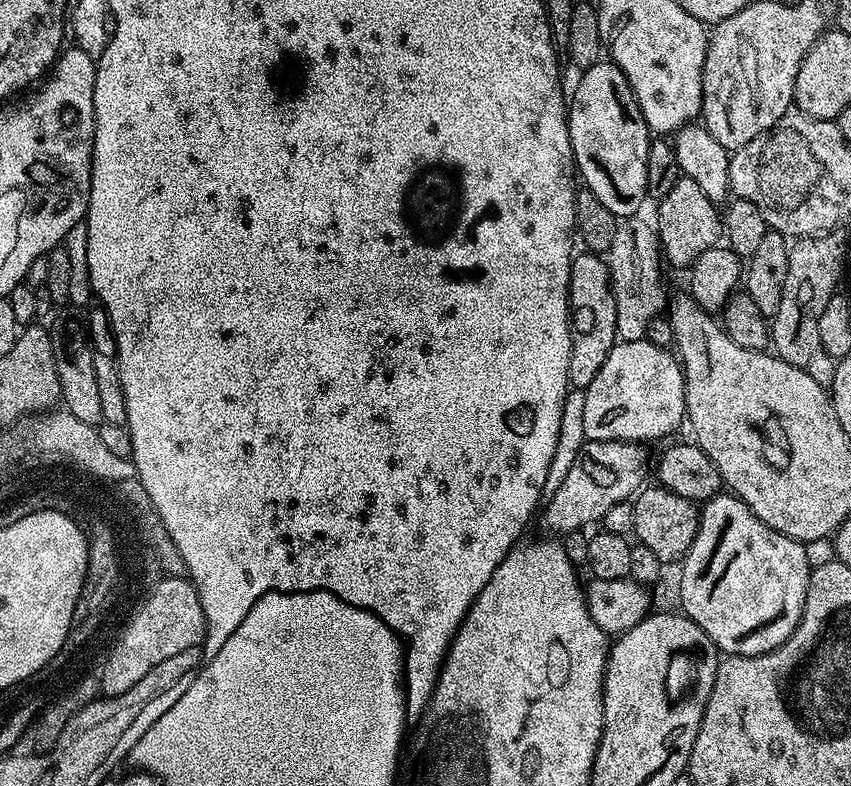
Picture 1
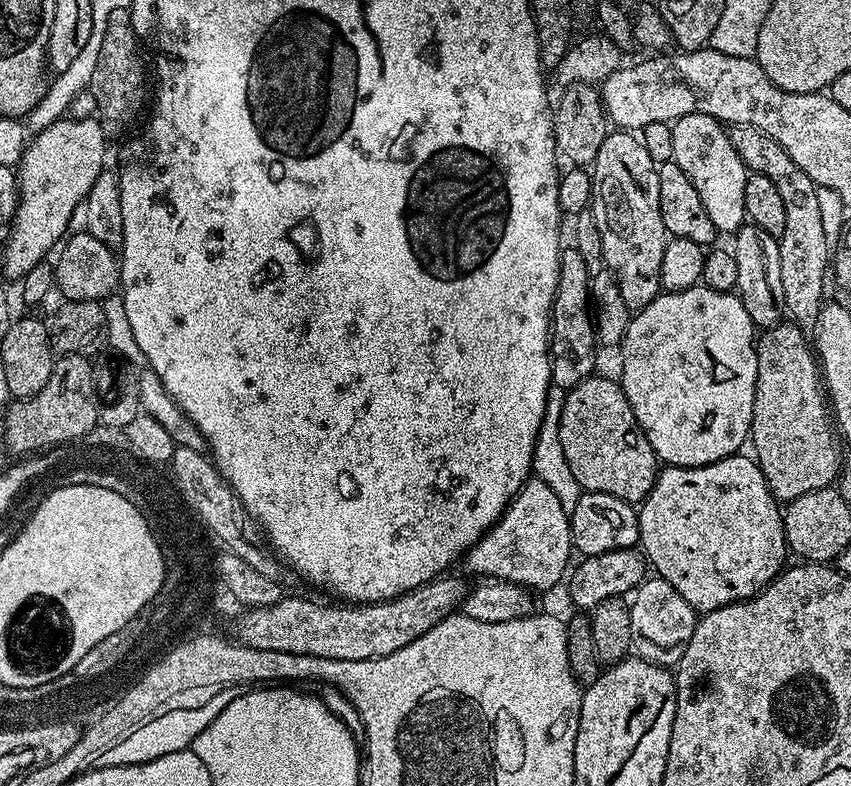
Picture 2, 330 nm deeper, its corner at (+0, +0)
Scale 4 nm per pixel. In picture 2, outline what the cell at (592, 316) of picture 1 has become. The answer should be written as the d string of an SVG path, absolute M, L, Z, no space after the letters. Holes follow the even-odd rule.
M568 246L560 253L558 286L552 299L550 317L550 359L552 361L552 384L562 389L570 389L586 377L593 375L596 364L596 325L594 312L590 307L590 275L586 259L574 246Z

